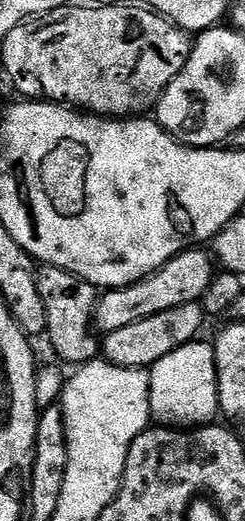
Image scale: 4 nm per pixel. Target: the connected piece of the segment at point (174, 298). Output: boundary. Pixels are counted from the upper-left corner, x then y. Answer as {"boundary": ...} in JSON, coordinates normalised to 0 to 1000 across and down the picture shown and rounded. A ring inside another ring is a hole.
{"boundary":[[[771,480],[727,486],[694,503],[678,503],[624,530],[600,530],[518,553],[465,553],[429,559],[404,570],[384,601],[384,622],[437,641],[465,633],[498,633],[498,626],[531,626],[547,618],[580,618],[580,610],[612,610],[629,603],[661,603],[661,595],[710,595],[727,587],[759,587],[816,580],[890,528],[886,509],[869,493],[833,480]]]}

